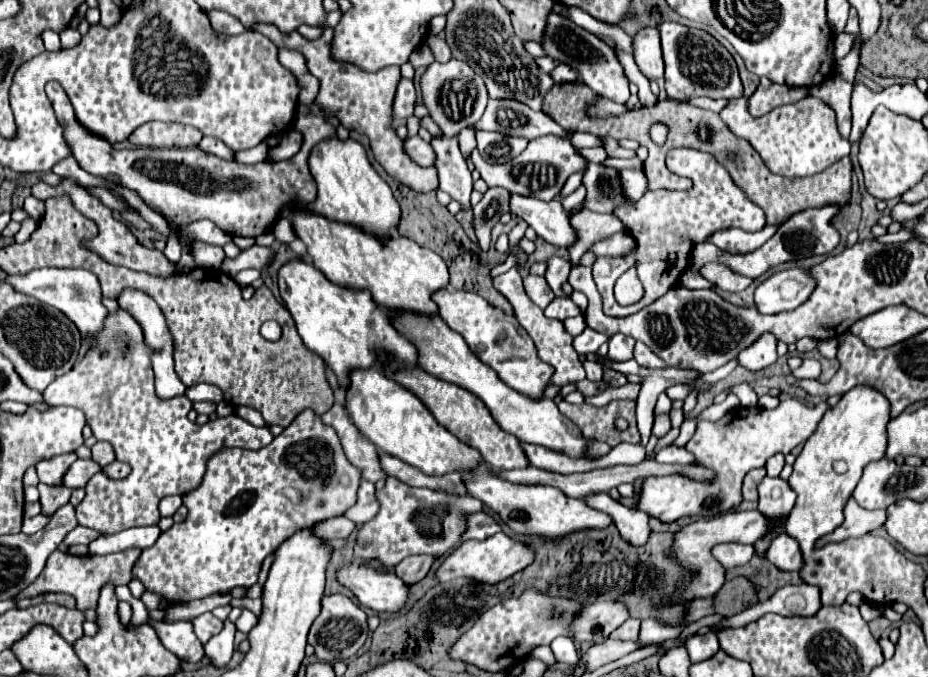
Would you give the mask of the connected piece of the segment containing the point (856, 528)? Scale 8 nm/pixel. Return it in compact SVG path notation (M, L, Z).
M849 498L845 504L845 522L835 532L825 536L821 542L827 544L827 542L841 542L847 538L863 536L875 528L881 528L885 522L887 522L885 510L865 510L853 498Z

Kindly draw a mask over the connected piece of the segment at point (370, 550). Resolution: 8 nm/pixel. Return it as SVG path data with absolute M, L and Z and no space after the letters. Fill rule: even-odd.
M387 478L385 486L375 492L375 498L379 502L379 512L359 528L353 554L363 560L379 560L385 568L395 568L411 554L429 554L435 558L449 556L449 552L461 544L461 536L467 530L465 514L483 510L483 502L471 494L461 496L433 492L429 488L411 488L395 478Z

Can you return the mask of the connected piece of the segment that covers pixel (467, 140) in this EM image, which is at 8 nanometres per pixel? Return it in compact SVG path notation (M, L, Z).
M465 128L465 130L459 134L459 148L461 148L461 152L463 152L465 158L467 158L467 156L473 152L473 148L477 146L475 132L477 132L477 128Z

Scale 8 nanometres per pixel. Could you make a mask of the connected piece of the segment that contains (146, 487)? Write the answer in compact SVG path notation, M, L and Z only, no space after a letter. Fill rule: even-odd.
M123 308L107 314L103 332L99 332L99 344L95 344L71 372L57 378L43 392L43 398L51 406L63 404L81 408L93 436L111 442L117 460L133 468L125 480L109 480L99 472L85 488L87 496L77 506L77 520L81 526L103 534L157 524L161 518L157 508L159 500L195 490L203 480L207 460L213 452L223 448L259 450L275 438L267 426L255 428L237 414L209 420L203 426L195 424L187 418L191 410L191 400L187 396L175 396L171 400L157 398L151 372L151 348L143 344L139 322Z

